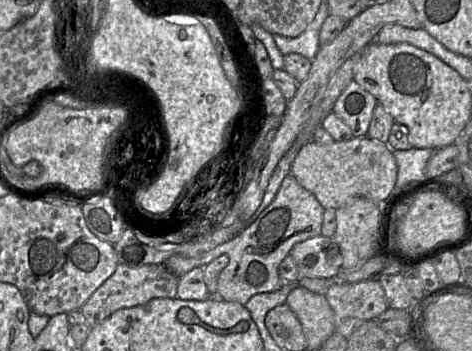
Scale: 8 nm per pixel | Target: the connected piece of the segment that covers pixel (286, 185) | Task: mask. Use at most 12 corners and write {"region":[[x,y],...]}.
{"region":[[292,174],[233,239],[164,262],[179,278],[221,255],[217,295],[244,306],[280,263],[321,235],[325,208]]}

